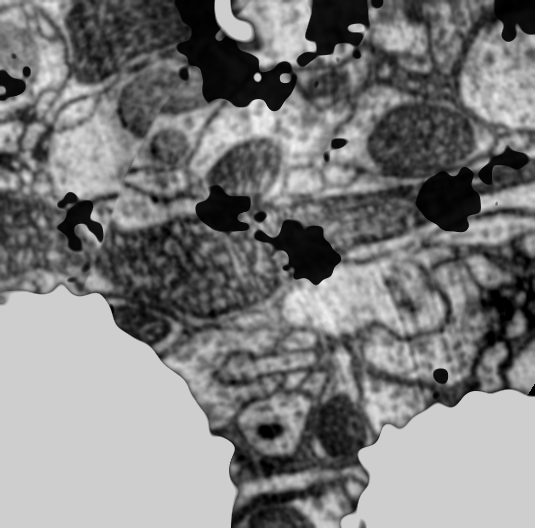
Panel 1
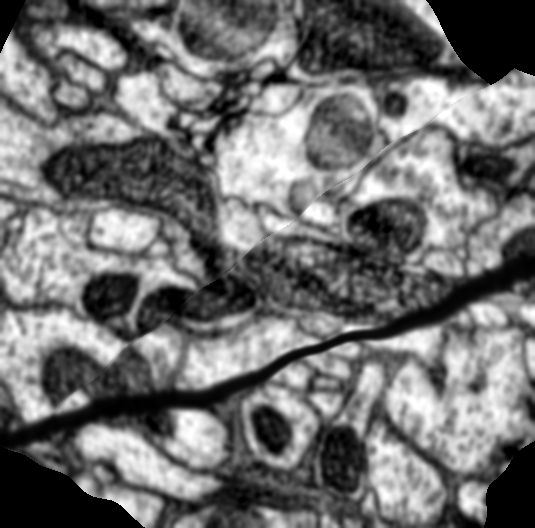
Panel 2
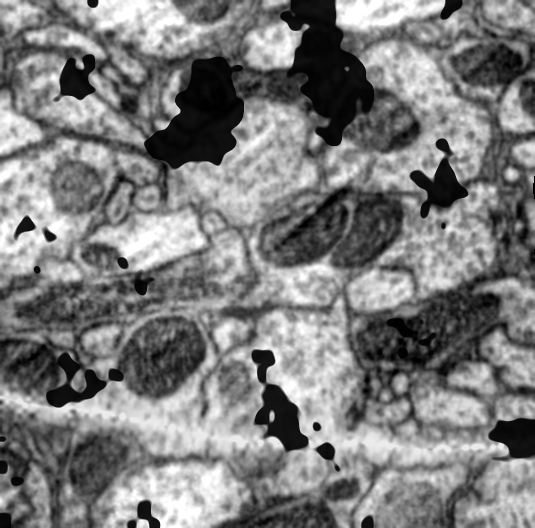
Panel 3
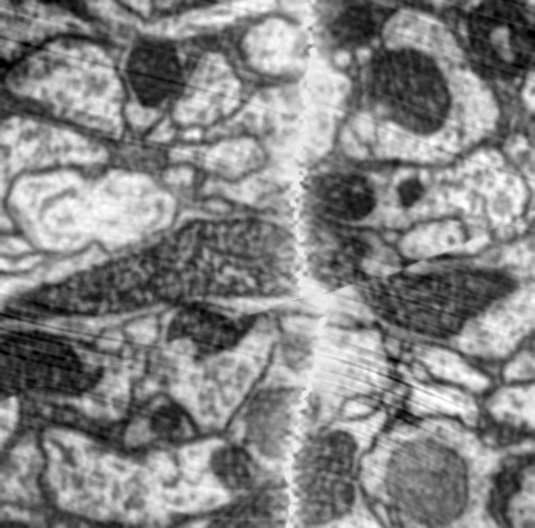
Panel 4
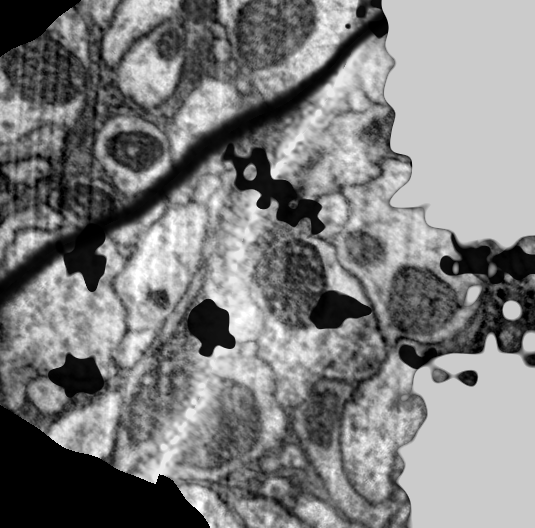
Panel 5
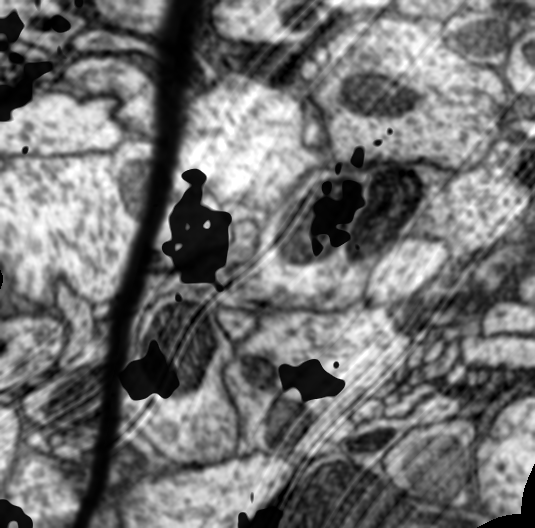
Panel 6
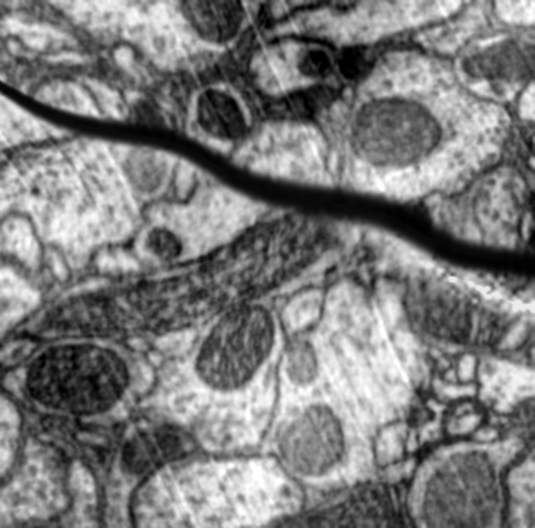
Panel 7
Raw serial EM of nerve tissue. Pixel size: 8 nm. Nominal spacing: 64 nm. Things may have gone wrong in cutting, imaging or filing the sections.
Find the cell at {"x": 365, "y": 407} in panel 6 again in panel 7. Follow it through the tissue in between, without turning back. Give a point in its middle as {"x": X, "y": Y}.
{"x": 390, "y": 443}

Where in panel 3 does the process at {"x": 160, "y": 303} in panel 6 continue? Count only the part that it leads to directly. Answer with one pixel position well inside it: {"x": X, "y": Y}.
{"x": 148, "y": 397}

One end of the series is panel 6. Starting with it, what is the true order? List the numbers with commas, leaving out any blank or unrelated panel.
6, 3, 7, 5, 2, 1, 4

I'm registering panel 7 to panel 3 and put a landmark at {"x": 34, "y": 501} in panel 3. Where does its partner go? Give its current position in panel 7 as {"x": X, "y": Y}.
{"x": 80, "y": 491}

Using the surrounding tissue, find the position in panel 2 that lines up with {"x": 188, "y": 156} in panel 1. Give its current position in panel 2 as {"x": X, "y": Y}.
{"x": 338, "y": 194}

